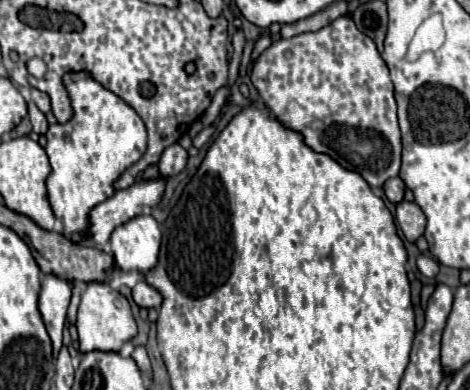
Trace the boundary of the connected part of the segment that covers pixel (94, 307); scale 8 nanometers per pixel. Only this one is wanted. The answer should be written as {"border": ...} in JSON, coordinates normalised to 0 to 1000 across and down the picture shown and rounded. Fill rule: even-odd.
{"border":[[[196,721],[187,726],[183,746],[174,751],[174,772],[166,787],[166,823],[162,823],[166,864],[170,864],[170,900],[255,900],[264,874],[277,874],[289,859],[289,823],[277,797],[277,777],[260,751],[238,741],[230,726]]]}

